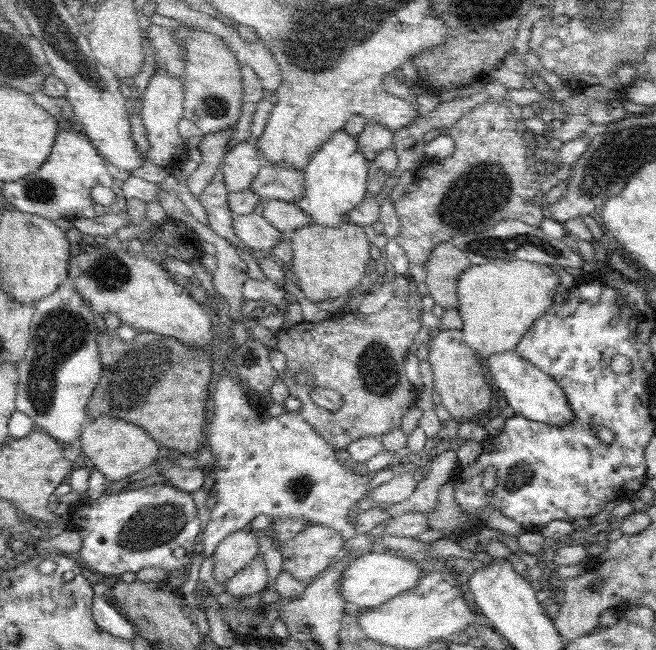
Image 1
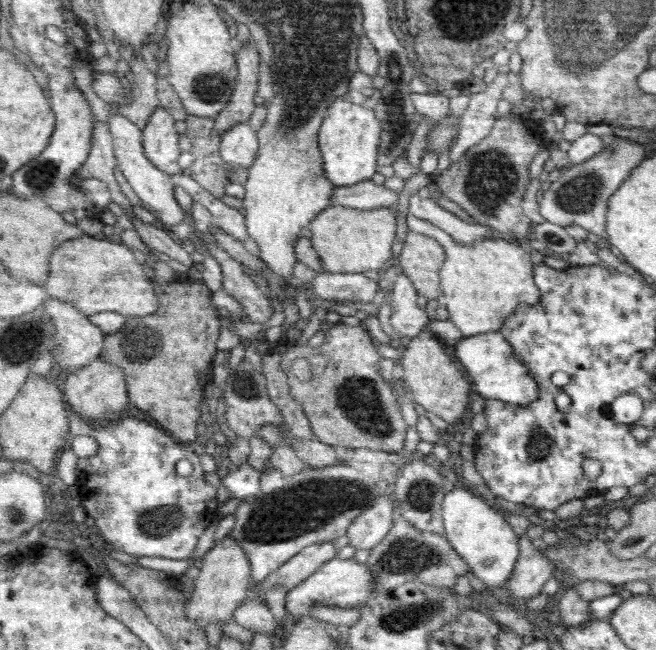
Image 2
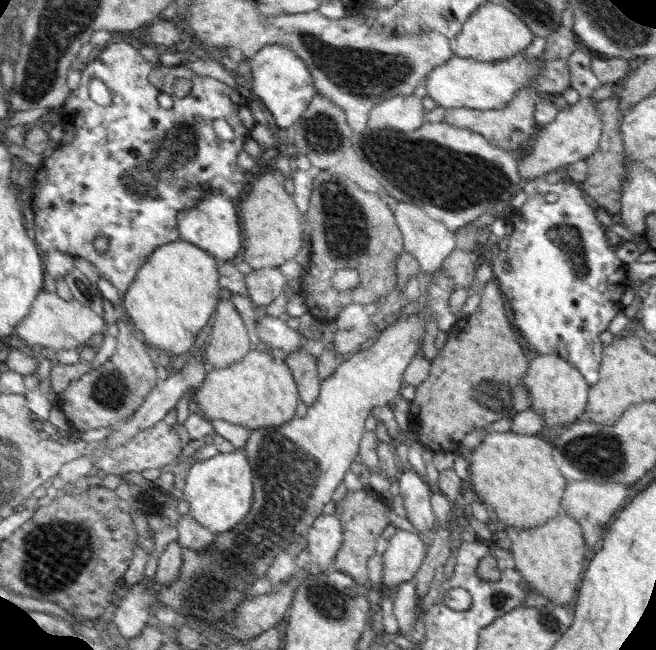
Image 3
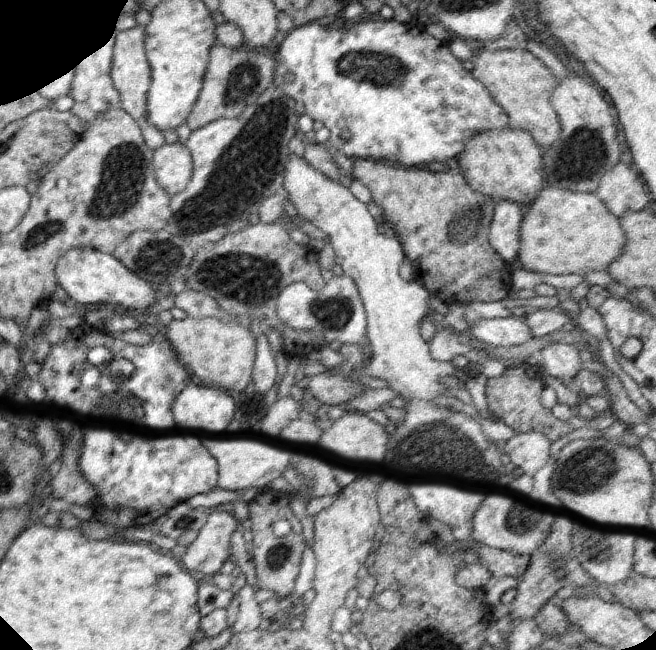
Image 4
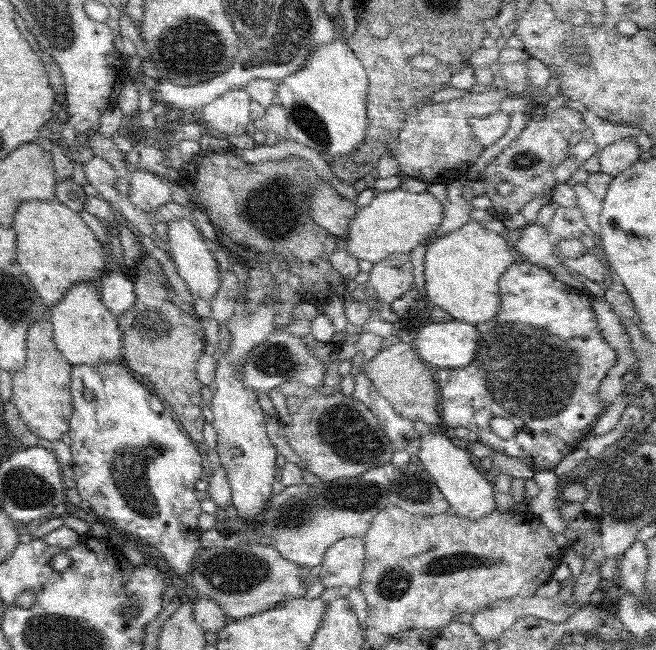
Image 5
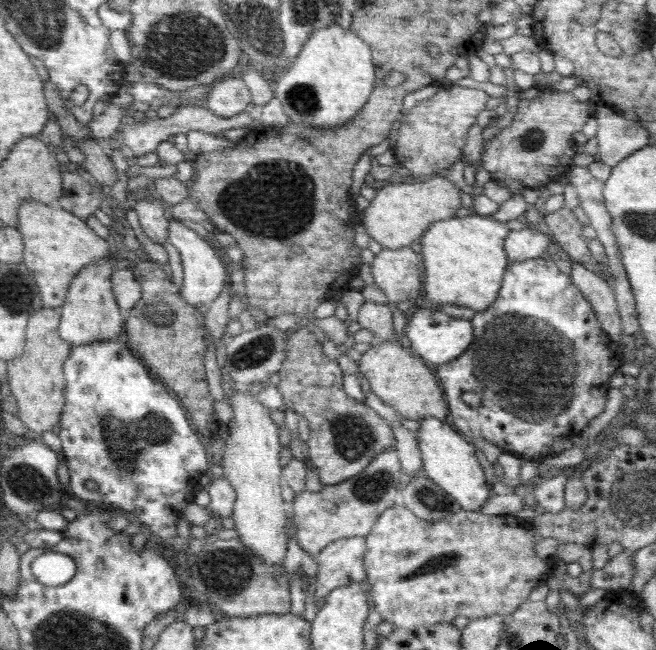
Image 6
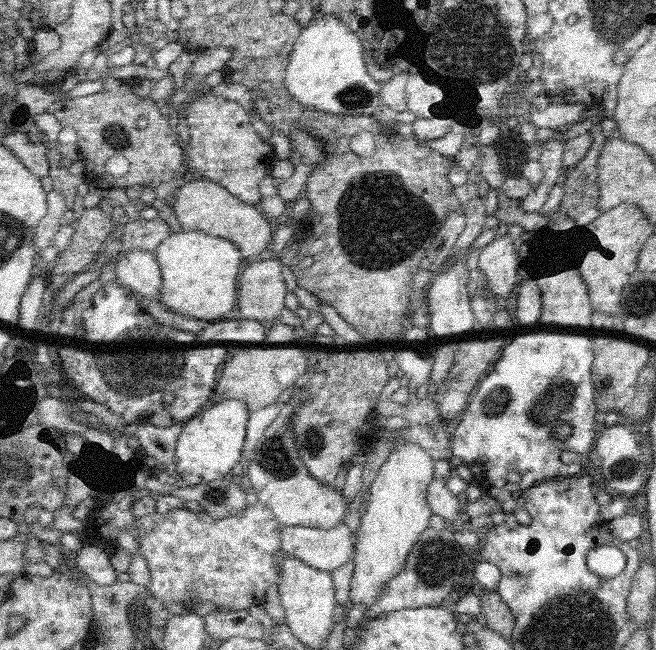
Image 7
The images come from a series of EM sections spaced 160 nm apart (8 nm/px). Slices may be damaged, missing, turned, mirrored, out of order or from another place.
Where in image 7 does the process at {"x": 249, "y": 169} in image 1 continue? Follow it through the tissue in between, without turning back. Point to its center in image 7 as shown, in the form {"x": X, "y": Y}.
{"x": 424, "y": 99}

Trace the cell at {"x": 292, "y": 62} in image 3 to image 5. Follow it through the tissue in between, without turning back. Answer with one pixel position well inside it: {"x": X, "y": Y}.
{"x": 459, "y": 481}

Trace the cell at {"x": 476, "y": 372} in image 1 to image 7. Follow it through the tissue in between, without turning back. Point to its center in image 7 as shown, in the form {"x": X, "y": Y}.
{"x": 257, "y": 378}

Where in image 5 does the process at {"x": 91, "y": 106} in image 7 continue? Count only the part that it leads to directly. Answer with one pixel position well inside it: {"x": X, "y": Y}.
{"x": 530, "y": 163}

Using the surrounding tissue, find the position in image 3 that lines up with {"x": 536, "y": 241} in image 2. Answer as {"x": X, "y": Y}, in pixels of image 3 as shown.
{"x": 107, "y": 303}

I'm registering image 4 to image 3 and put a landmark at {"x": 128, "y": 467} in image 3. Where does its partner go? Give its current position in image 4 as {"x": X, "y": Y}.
{"x": 360, "y": 553}

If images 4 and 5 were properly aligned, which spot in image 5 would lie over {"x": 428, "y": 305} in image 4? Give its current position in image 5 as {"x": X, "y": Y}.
{"x": 223, "y": 305}

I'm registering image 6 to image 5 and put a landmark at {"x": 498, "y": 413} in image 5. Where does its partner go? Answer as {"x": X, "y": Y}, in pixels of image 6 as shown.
{"x": 507, "y": 418}

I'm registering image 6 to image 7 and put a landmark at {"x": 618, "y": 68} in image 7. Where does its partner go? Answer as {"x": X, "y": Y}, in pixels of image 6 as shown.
{"x": 36, "y": 58}

